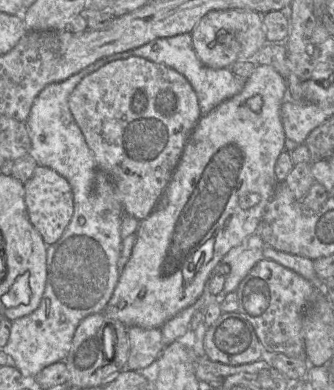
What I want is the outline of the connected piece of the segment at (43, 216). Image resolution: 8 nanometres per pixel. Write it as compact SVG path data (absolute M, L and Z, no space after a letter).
M38 165L32 177L24 183L28 217L45 244L56 243L69 224L74 210L73 193L68 181L55 170Z

